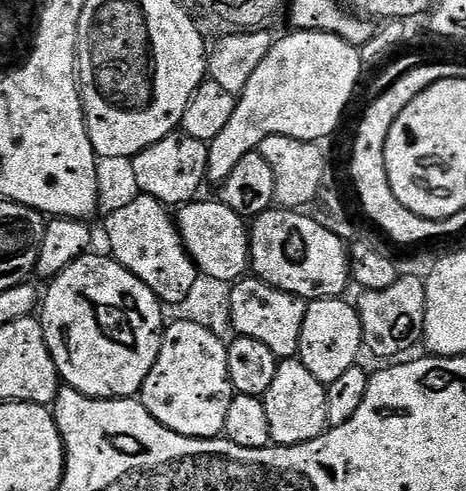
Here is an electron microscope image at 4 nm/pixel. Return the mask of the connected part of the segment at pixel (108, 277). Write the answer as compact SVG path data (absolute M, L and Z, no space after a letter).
M84 255L50 282L41 297L41 320L49 355L62 384L92 399L131 399L142 390L163 341L164 306L130 271L110 256Z

